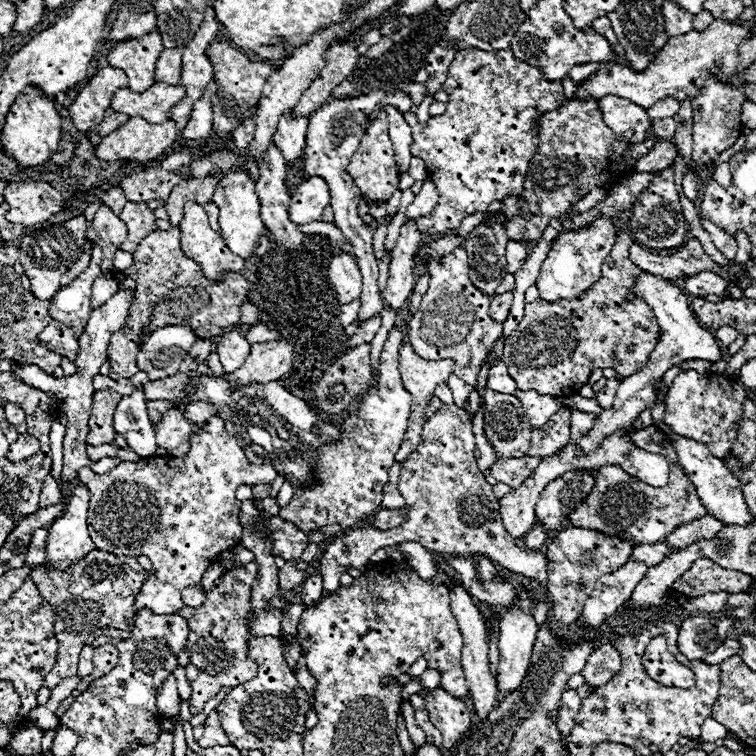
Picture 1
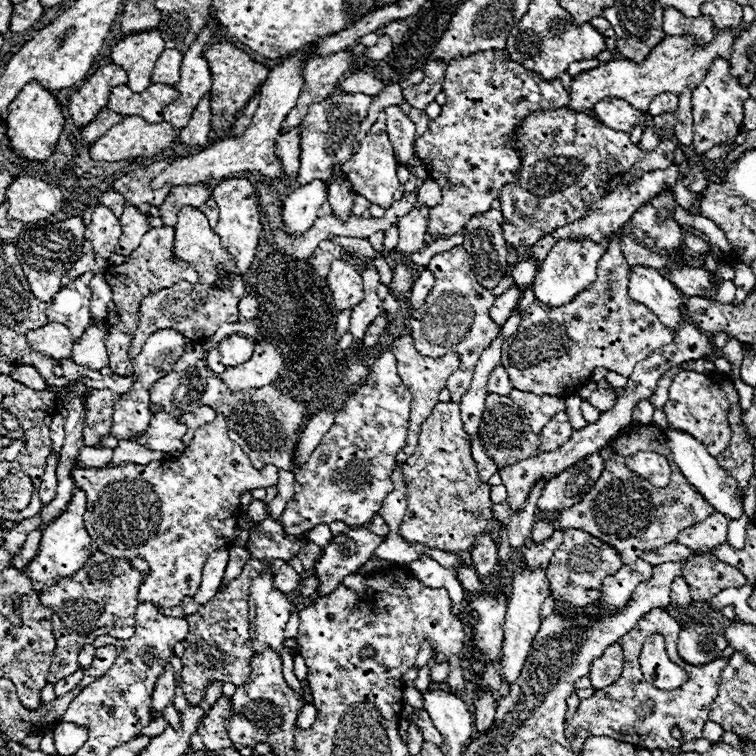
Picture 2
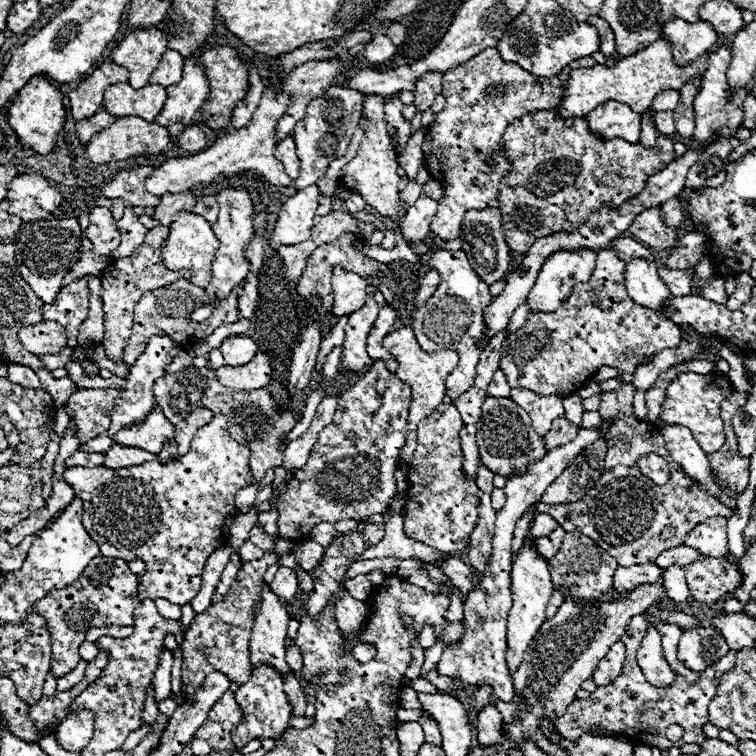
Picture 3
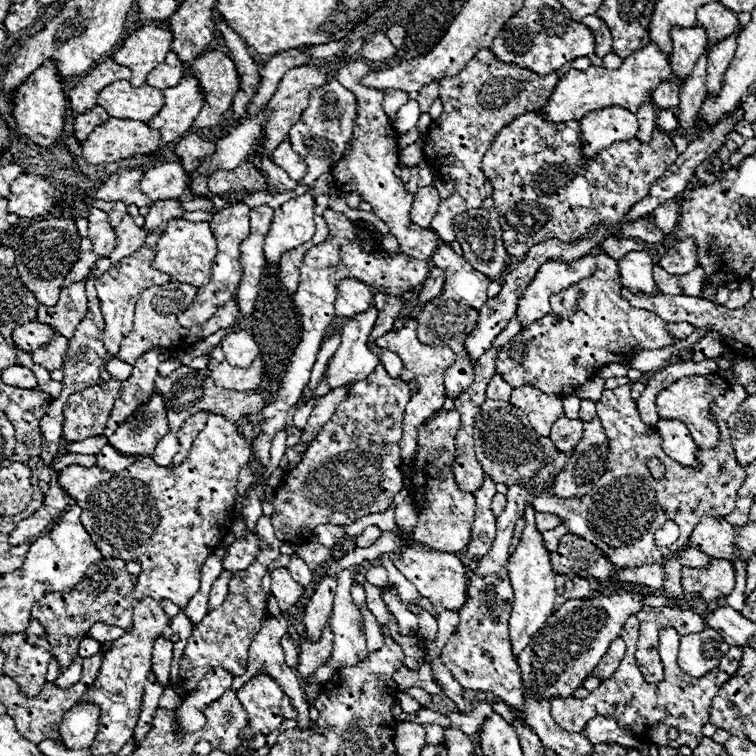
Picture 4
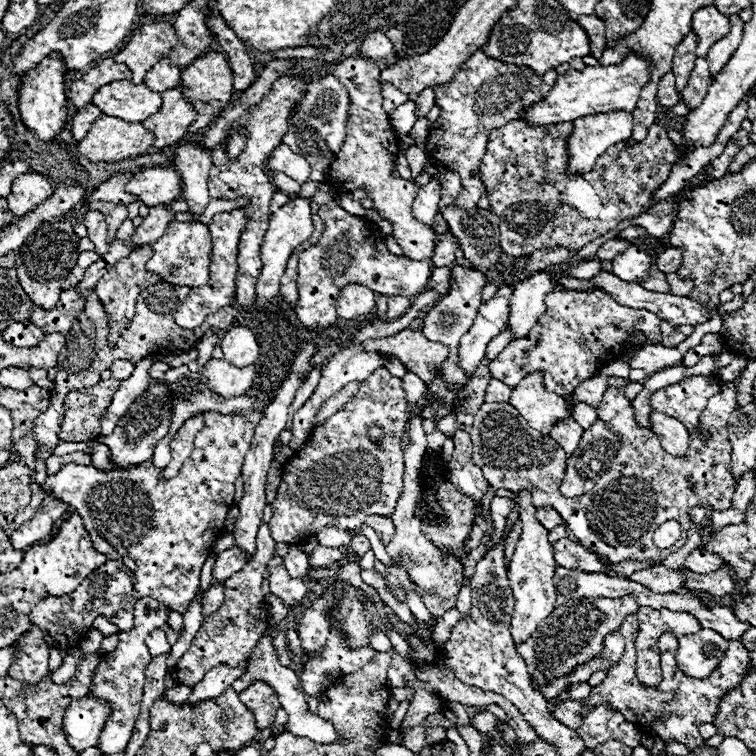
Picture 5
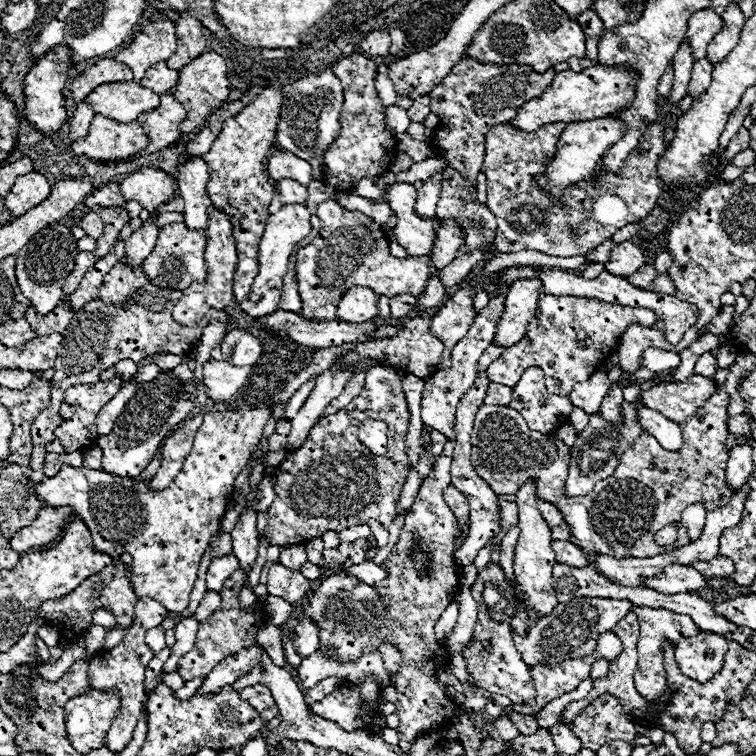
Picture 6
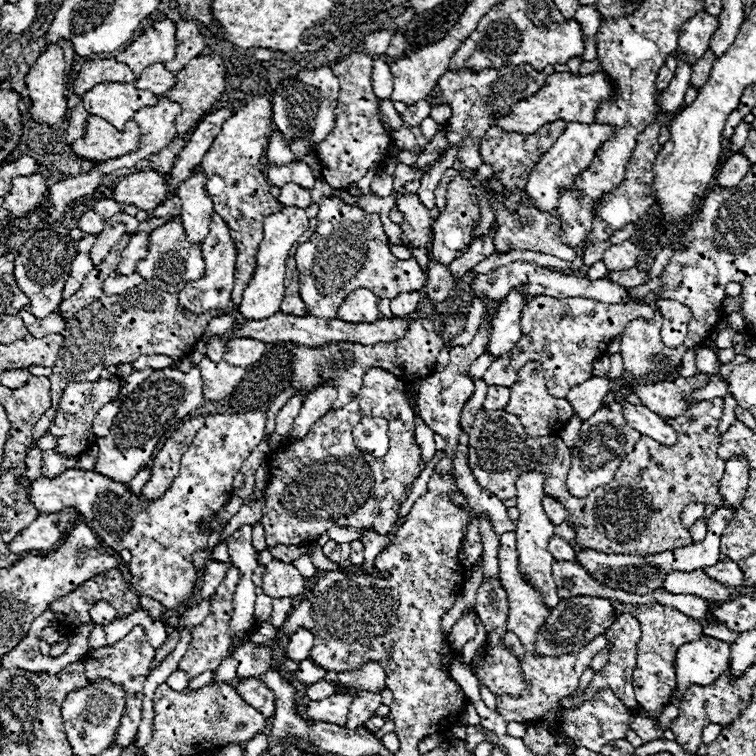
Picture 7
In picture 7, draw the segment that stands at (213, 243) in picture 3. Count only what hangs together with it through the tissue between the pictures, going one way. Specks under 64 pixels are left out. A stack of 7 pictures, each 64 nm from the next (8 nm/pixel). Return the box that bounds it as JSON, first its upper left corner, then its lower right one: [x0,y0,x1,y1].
[136,220,204,292]

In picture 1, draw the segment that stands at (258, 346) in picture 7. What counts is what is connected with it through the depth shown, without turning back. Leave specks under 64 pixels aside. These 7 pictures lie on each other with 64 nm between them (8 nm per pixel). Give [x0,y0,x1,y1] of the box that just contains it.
[216,330,250,372]

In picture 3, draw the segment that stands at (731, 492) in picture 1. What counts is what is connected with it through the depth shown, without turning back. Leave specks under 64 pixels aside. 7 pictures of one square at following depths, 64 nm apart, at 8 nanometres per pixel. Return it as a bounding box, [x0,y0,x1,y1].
[660,424,736,510]

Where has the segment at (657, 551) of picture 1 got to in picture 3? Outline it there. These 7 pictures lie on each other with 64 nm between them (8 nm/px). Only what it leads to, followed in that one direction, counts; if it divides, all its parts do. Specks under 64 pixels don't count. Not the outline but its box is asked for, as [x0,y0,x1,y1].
[654,546,702,568]

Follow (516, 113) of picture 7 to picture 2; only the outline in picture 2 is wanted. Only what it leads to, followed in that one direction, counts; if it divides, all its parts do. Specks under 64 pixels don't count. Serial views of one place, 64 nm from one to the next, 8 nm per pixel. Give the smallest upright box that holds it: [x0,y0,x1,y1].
[568,28,736,114]

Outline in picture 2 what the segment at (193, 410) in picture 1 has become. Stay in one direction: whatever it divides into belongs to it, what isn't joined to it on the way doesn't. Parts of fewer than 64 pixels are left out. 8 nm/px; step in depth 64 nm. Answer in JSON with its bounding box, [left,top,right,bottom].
[180,406,216,448]

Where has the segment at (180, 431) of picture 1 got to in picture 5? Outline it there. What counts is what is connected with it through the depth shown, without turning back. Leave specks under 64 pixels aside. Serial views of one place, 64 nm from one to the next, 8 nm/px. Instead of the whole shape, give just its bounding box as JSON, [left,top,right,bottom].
[100,380,172,470]

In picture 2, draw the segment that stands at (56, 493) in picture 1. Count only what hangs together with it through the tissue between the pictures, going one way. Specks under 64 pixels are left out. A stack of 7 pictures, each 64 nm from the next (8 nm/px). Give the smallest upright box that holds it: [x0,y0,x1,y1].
[38,450,58,504]

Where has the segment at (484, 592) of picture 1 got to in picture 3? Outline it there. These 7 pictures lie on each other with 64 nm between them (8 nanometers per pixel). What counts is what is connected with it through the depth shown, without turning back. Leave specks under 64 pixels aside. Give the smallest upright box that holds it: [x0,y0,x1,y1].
[436,556,474,602]

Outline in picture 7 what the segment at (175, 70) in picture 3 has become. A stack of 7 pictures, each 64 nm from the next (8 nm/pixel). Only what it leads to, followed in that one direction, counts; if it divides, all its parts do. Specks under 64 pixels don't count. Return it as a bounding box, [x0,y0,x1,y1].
[134,64,174,96]

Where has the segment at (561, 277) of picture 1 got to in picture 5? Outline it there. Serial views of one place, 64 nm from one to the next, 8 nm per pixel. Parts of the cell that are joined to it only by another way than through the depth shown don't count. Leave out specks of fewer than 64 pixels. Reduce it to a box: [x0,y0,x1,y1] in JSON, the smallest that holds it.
[506,260,600,338]

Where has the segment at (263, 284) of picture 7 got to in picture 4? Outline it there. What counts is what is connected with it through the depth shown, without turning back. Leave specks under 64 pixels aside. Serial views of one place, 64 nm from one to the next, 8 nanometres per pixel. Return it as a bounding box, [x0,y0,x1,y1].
[264,194,314,268]

